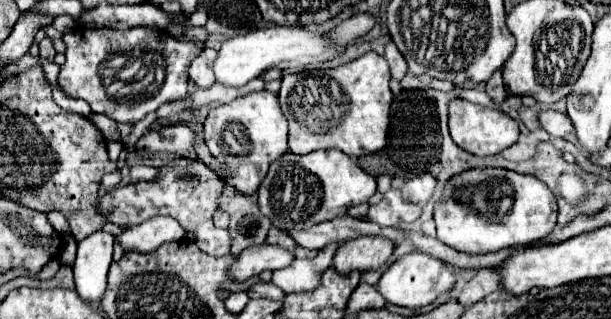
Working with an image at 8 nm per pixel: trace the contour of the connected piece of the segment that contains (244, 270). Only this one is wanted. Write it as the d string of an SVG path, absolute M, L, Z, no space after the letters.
M250 246L250 250L244 250L244 254L236 256L236 262L232 266L232 278L236 282L244 282L254 274L260 274L262 270L280 270L294 262L296 252L286 250L282 246Z

